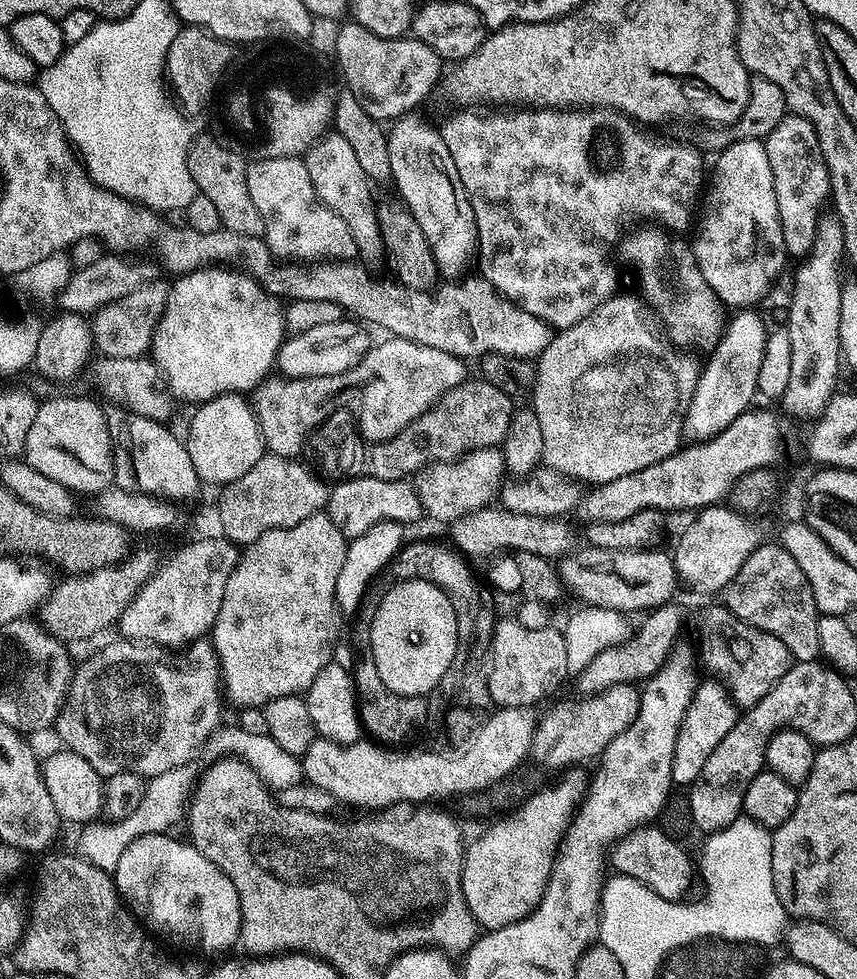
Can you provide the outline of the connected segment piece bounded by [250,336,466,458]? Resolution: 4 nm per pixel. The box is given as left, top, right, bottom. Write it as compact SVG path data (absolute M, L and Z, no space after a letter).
M400 336L384 339L388 340L382 341L381 344L373 343L362 358L362 362L358 362L358 366L342 374L322 378L298 378L297 380L269 378L263 384L258 385L251 393L250 403L252 413L256 415L256 421L260 424L260 436L264 440L265 449L273 456L299 457L301 455L299 452L305 451L306 441L311 432L319 424L323 424L324 419L330 413L341 407L345 403L344 399L351 392L357 392L360 395L356 400L354 415L358 421L361 436L369 442L389 440L394 438L394 434L406 430L406 426L410 426L414 418L418 418L427 408L437 404L445 394L454 390L454 386L458 386L466 378L465 361L459 356L451 356L442 350L434 350L430 346L415 344Z

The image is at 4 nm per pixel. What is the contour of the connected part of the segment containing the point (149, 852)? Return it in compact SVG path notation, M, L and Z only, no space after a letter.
M146 834L144 838L134 838L126 850L122 850L122 858L118 858L118 866L114 873L116 893L128 905L133 916L145 918L152 915L152 920L164 932L177 936L180 940L200 940L200 944L208 952L224 952L231 944L235 945L240 938L240 903L238 890L234 890L234 882L210 862L190 842L184 844L175 840L175 835Z

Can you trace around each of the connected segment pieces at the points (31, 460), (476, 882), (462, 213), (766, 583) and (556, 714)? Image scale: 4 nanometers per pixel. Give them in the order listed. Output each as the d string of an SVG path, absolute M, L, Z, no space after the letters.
M56 396L53 400L44 400L38 414L34 414L34 423L30 434L26 434L26 446L22 456L34 470L62 482L72 493L89 492L95 494L103 488L113 487L116 479L116 459L112 453L112 435L108 429L108 413L95 404L95 399L87 400L84 396Z
M569 771L569 776L553 788L541 787L521 808L489 823L485 827L489 828L465 847L462 894L481 929L510 926L529 916L540 904L554 857L568 831L568 808L575 809L586 796L585 785L580 785L576 772L579 771Z
M405 114L391 125L388 132L388 149L390 150L391 183L396 184L400 196L404 199L403 207L413 216L414 221L422 228L422 233L433 251L434 262L437 263L439 275L444 278L460 278L469 271L468 263L473 263L477 255L476 223L474 210L470 206L470 198L466 194L466 186L462 186L462 178L458 178L458 170L454 166L454 158L450 158L450 150L446 150L441 129L431 128L416 114Z
M757 543L756 548L742 563L738 574L724 588L722 597L723 607L742 618L742 622L766 634L774 634L774 638L786 642L786 650L790 650L793 661L810 662L821 659L818 636L821 614L815 606L806 575L802 574L801 567L794 562L783 543Z
M619 684L595 696L576 699L580 700L564 700L554 705L545 716L539 717L536 732L532 735L531 759L541 760L536 761L541 765L557 764L567 769L580 766L576 764L583 760L595 761L603 756L606 746L610 746L610 742L614 742L630 722L634 722L640 705L640 688L636 684Z

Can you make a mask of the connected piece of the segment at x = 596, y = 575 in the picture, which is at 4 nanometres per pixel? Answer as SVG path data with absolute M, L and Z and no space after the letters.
M591 546L577 547L566 556L559 557L558 577L561 585L568 588L580 599L581 605L589 608L605 608L606 610L618 610L625 614L632 612L643 613L645 610L661 608L663 604L669 603L676 592L678 577L673 557L666 551L661 550L606 550L605 548L594 548Z

